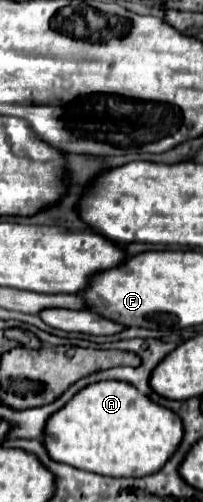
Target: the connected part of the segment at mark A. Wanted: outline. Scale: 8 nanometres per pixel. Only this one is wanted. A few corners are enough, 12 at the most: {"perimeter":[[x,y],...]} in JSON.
{"perimeter":[[121,381],[81,389],[49,455],[109,477],[157,473],[183,421]]}

